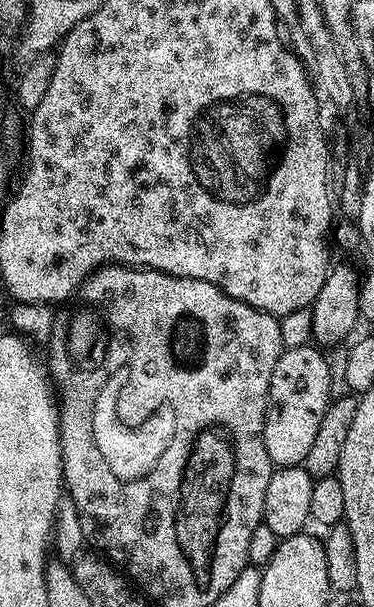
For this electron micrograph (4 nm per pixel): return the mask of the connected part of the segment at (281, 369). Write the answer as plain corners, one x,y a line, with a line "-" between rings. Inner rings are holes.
309,345
283,349
272,372
266,423
261,435
268,456
278,468
303,465
320,429
325,410
332,401
330,366
322,355
325,353
317,345

